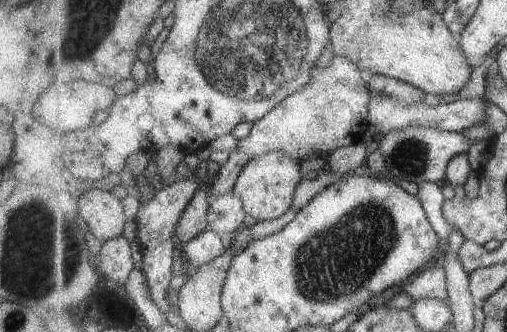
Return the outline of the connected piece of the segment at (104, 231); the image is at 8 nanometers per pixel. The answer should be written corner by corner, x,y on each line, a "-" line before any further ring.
83,188
79,197
81,217
86,223
91,239
96,243
103,243
122,235
127,221
121,195
117,196
112,190

